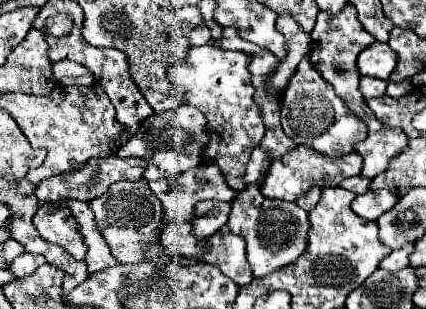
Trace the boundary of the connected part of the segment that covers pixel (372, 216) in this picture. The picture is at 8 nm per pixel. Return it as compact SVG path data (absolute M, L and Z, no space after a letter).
M379 190L379 192L365 192L365 194L359 194L351 208L357 216L363 216L365 220L377 220L383 212L391 210L393 206L397 204L397 196L393 196L389 190Z

